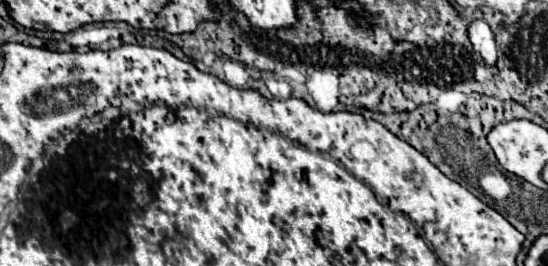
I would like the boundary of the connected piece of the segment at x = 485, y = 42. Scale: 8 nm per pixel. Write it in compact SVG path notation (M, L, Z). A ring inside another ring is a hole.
M473 20L467 28L467 34L469 34L469 42L471 42L473 50L483 58L485 66L489 66L489 62L497 62L495 36L483 20Z

